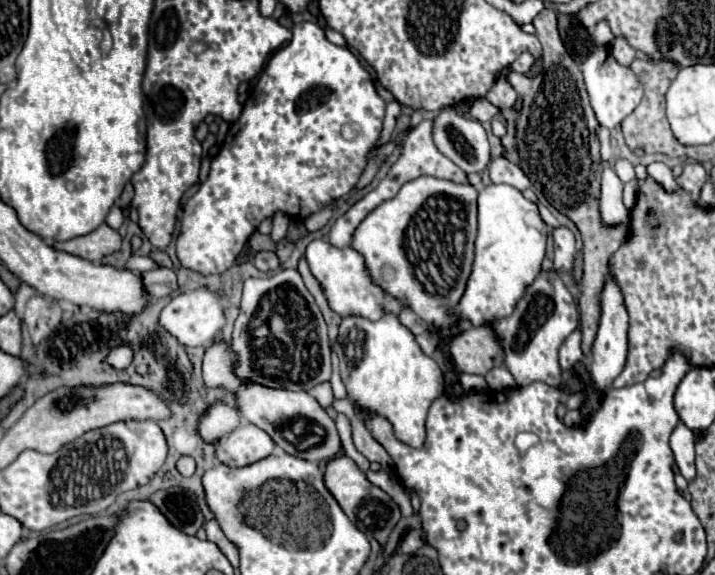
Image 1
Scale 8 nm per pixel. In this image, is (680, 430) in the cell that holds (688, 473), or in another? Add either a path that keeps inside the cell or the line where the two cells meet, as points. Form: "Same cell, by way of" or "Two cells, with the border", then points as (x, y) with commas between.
Same cell, by way of (685, 470)

